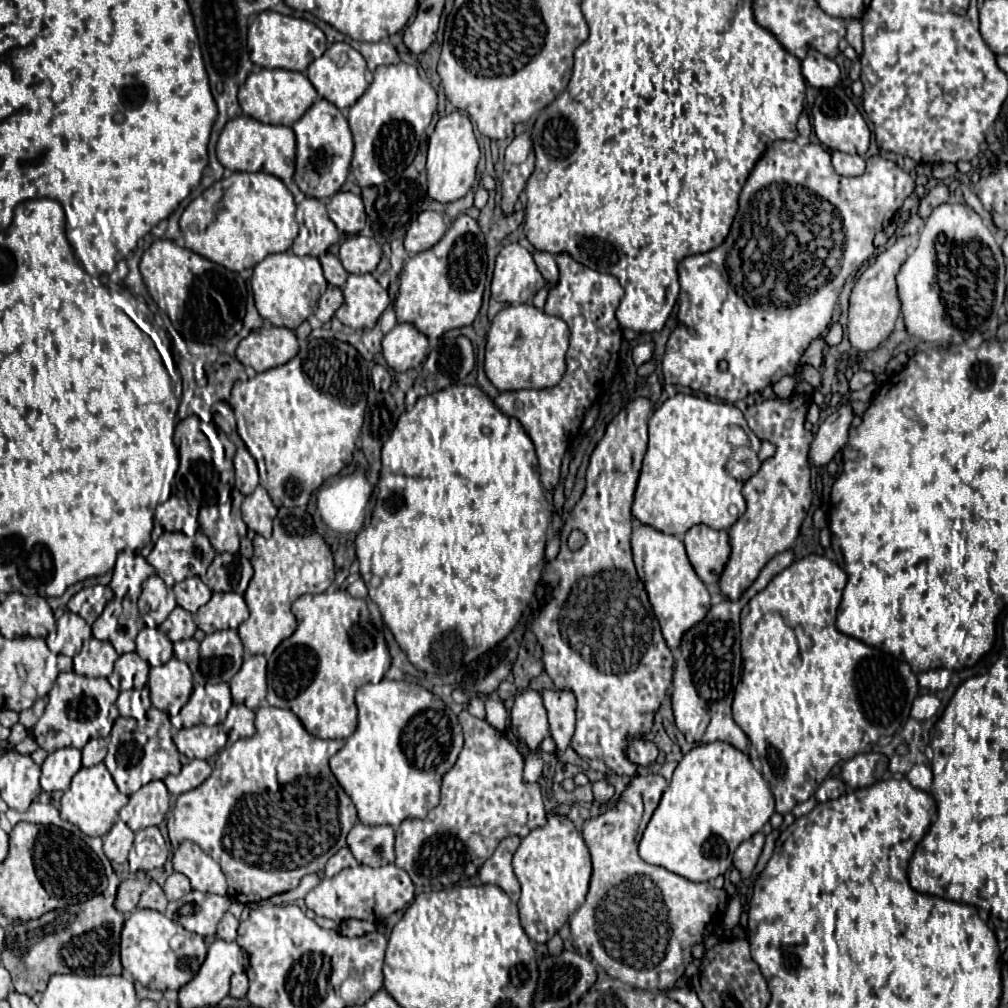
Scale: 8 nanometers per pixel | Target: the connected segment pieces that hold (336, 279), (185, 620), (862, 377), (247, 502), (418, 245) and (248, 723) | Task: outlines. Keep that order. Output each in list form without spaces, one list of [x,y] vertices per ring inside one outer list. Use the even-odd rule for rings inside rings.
[[[324,254],[324,256],[320,256],[320,264],[322,264],[322,268],[324,268],[326,280],[328,280],[332,286],[342,288],[344,282],[346,282],[346,278],[348,278],[348,272],[344,270],[342,262],[340,262],[336,256],[332,256],[332,254]]]
[[[176,606],[172,610],[172,614],[168,616],[168,620],[172,622],[172,628],[168,632],[168,638],[172,642],[178,642],[178,640],[184,640],[184,638],[192,638],[194,636],[194,632],[196,632],[196,620],[184,608]]]
[[[858,370],[852,378],[850,378],[850,390],[862,390],[866,388],[868,384],[872,384],[876,380],[876,376],[872,372],[866,372],[866,370]]]
[[[258,486],[252,494],[244,498],[241,514],[250,530],[264,538],[272,536],[272,520],[276,518],[276,506],[272,504],[268,492],[262,486]]]
[[[426,210],[408,228],[404,238],[404,248],[410,254],[424,252],[432,248],[444,236],[444,232],[446,232],[446,224],[442,220],[442,214],[434,210]]]
[[[234,704],[228,710],[228,716],[224,720],[224,730],[228,734],[228,744],[240,740],[240,738],[248,738],[256,732],[254,726],[254,710],[246,708],[244,704]]]

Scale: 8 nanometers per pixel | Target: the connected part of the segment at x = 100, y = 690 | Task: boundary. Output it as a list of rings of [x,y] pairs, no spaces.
[[[76,672],[60,674],[54,688],[50,690],[46,710],[42,718],[32,726],[30,734],[38,746],[48,752],[66,746],[82,748],[90,738],[106,738],[114,722],[110,708],[114,706],[118,694],[120,692],[114,690],[106,678],[86,678]]]

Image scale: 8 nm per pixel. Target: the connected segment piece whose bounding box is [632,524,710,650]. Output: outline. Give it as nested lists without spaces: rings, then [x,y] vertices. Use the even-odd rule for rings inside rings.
[[[636,526],[632,534],[632,552],[634,552],[634,564],[638,570],[640,580],[644,582],[644,588],[648,592],[652,610],[660,622],[664,640],[670,650],[680,648],[680,638],[684,636],[684,630],[690,630],[708,614],[710,610],[710,594],[692,570],[692,564],[688,562],[684,542],[678,536],[668,536],[652,526]]]

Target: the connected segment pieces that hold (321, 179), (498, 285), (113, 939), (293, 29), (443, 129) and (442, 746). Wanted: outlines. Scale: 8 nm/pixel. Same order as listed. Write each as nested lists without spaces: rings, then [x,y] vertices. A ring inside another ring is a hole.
[[[320,98],[292,126],[292,130],[296,134],[296,170],[294,170],[296,186],[304,194],[318,200],[326,200],[340,192],[348,178],[354,148],[348,120],[342,116],[342,112],[328,100]]]
[[[520,244],[502,246],[492,278],[492,298],[496,302],[528,304],[544,284],[528,248]]]
[[[94,896],[82,904],[50,910],[44,916],[28,922],[12,922],[6,928],[2,966],[12,976],[16,992],[34,996],[46,990],[46,982],[54,974],[120,974],[120,930],[124,914],[104,896]]]
[[[272,10],[260,12],[248,28],[250,60],[262,68],[284,68],[306,72],[306,68],[326,52],[326,48],[328,48],[326,36],[316,24],[294,16],[284,16]]]
[[[460,112],[446,114],[438,120],[430,140],[428,140],[428,196],[448,204],[464,198],[476,180],[476,166],[480,160],[480,148],[474,136],[474,128],[468,116]]]
[[[386,680],[378,684],[364,684],[356,692],[358,706],[358,728],[346,740],[344,748],[330,758],[330,768],[352,798],[358,818],[366,826],[390,824],[400,826],[406,818],[426,818],[426,814],[440,802],[440,782],[444,774],[454,766],[462,746],[462,726],[458,716],[430,690],[408,680]]]

